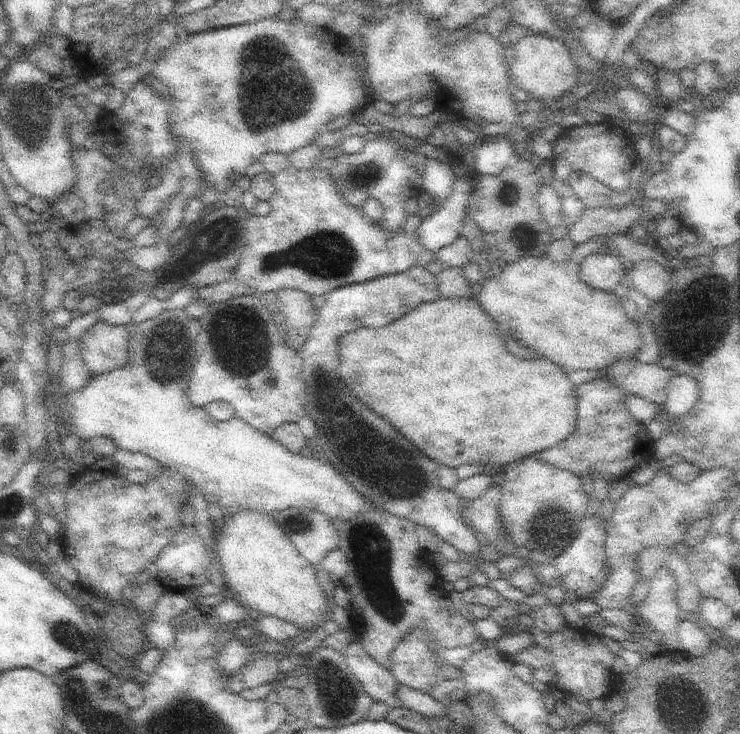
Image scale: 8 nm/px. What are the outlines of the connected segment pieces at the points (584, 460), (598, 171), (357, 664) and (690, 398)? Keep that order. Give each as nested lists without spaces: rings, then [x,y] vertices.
[[[591,380],[581,386],[575,386],[575,402],[577,402],[577,418],[575,430],[557,446],[545,448],[535,456],[541,462],[555,466],[559,470],[567,470],[571,474],[587,476],[589,480],[603,478],[607,482],[627,478],[637,466],[647,464],[649,460],[655,462],[653,454],[653,440],[647,436],[645,426],[637,422],[627,406],[625,406],[625,392],[615,386],[611,380]]]
[[[607,120],[593,124],[593,126],[579,126],[579,128],[561,130],[557,140],[553,142],[553,162],[551,162],[553,182],[551,182],[551,188],[561,202],[563,226],[567,226],[567,228],[575,226],[585,212],[583,204],[577,200],[573,188],[569,186],[569,174],[581,170],[587,176],[591,176],[593,180],[597,180],[599,184],[611,188],[613,192],[625,194],[627,186],[631,184],[631,172],[633,172],[631,166],[639,158],[633,142],[635,140],[633,140],[633,136],[629,136],[629,132],[625,132],[623,128],[619,128]]]
[[[353,638],[347,644],[347,648],[343,652],[343,660],[345,660],[347,668],[359,680],[365,694],[373,702],[383,702],[389,710],[401,708],[401,702],[397,698],[393,698],[395,686],[399,686],[399,682],[391,676],[391,672],[387,672],[375,660],[371,660],[371,656],[367,656],[367,652],[363,650],[363,646],[357,638]]]
[[[673,376],[667,390],[667,400],[663,404],[663,412],[673,420],[681,420],[697,402],[699,390],[695,378],[691,376]]]

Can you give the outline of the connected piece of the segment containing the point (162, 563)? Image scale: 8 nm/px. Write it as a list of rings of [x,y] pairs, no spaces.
[[[179,526],[171,542],[159,552],[155,566],[157,566],[157,582],[167,590],[191,590],[195,586],[211,584],[209,576],[215,568],[215,558],[207,556],[205,550],[205,534],[195,526]]]

